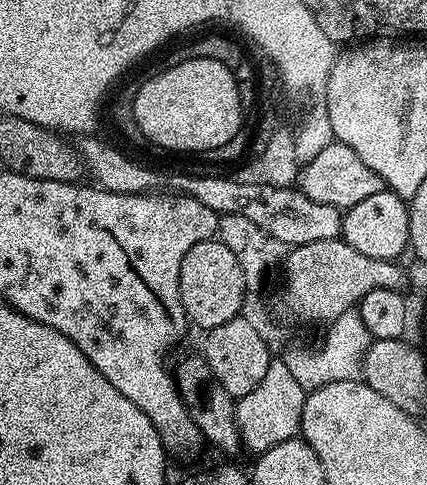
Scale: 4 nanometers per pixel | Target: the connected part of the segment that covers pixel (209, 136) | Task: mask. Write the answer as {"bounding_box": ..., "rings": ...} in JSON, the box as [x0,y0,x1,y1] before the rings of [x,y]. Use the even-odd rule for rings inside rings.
{"bounding_box":[133,58,245,154],"rings":[[[193,58],[172,63],[172,68],[151,76],[142,81],[133,102],[133,114],[145,138],[159,148],[168,148],[171,152],[194,152],[200,154],[205,150],[213,150],[222,146],[237,135],[244,127],[245,113],[241,98],[238,96],[239,83],[235,81],[235,73],[230,72],[224,64],[213,58]]]}

